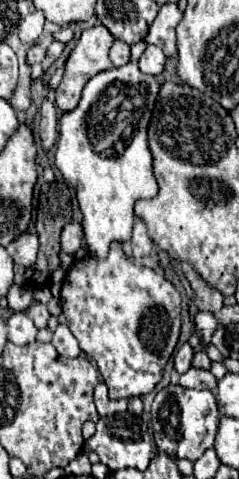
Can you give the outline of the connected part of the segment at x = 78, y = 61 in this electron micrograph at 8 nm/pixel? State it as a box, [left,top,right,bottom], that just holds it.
[54,25,114,113]

